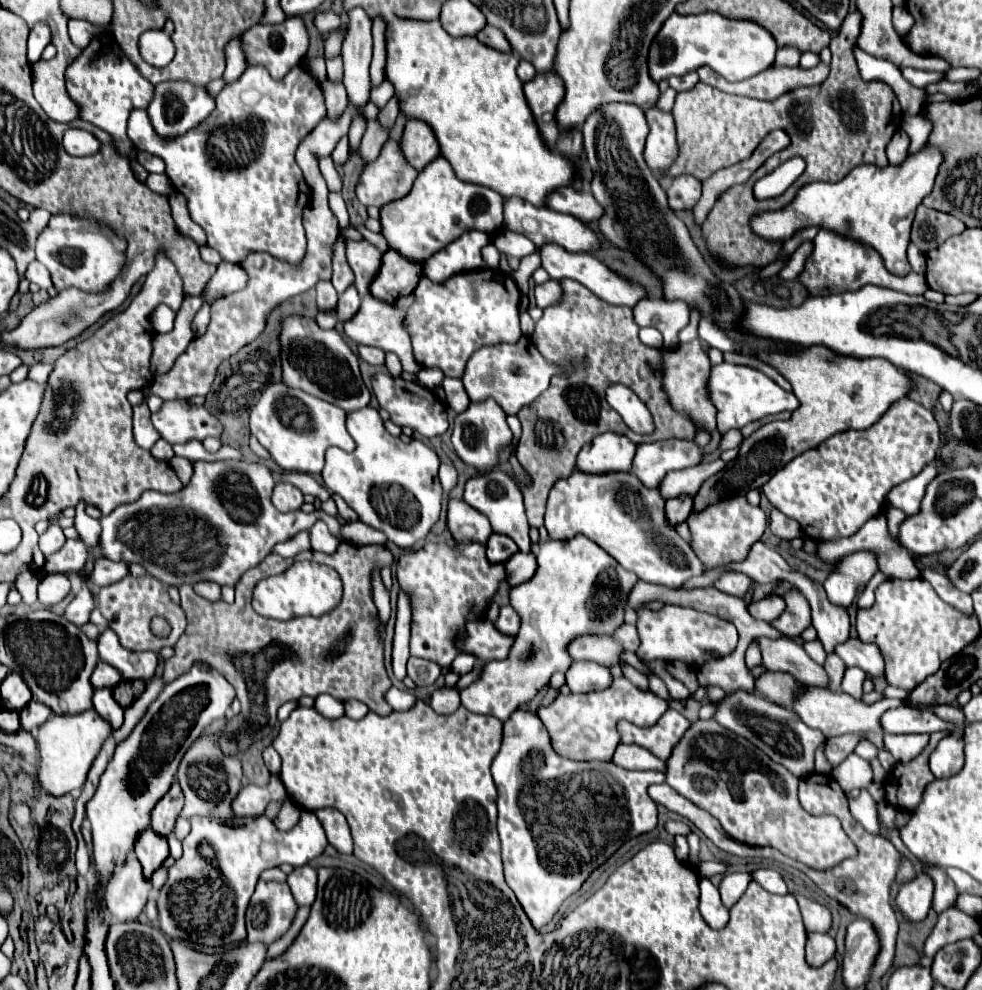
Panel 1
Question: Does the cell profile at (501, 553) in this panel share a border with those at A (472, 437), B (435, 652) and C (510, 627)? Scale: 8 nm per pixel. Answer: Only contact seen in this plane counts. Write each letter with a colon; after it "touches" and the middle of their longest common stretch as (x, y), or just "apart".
A: apart
B: touches (489, 559)
C: apart

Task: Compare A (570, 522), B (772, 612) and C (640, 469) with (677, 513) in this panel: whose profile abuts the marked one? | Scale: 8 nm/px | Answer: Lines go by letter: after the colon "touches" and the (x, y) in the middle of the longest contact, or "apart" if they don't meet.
A: touches (666, 515)
B: apart
C: apart

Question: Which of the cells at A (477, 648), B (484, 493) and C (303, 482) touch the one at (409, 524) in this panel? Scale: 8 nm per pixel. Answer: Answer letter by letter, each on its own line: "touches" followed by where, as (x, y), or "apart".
A: apart
B: apart
C: touches (327, 488)

